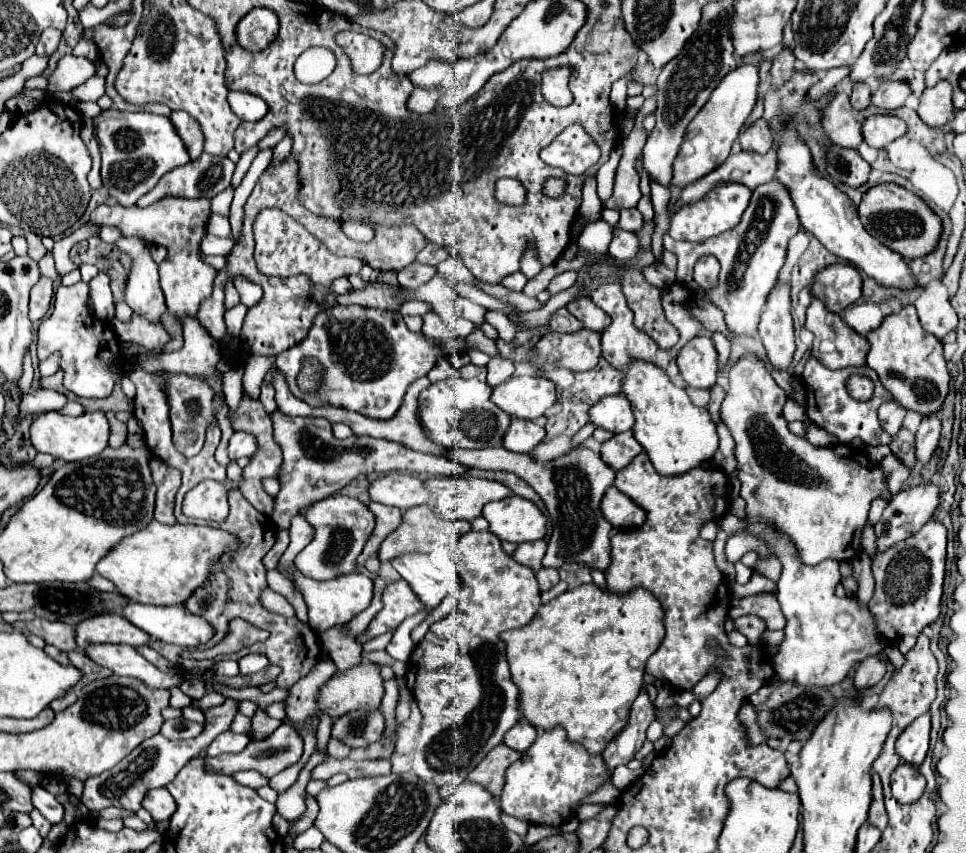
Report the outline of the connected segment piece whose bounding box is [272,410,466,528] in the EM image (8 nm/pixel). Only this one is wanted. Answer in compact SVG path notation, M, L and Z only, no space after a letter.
M276 410L272 414L272 422L274 422L274 438L280 444L284 454L282 474L278 478L282 484L282 490L276 496L276 508L274 508L272 520L282 528L290 524L290 520L298 514L302 506L328 498L330 494L338 492L348 482L352 482L358 474L416 472L416 474L430 474L430 476L460 476L466 470L466 466L450 458L420 454L398 442L368 438L368 436L350 436L350 438L338 440L334 438L330 422L326 422L326 418L314 418L314 416L290 418L290 416L284 416L280 410Z

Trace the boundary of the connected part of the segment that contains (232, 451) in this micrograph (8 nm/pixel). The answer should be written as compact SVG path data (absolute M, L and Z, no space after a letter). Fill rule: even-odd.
M234 432L234 436L228 442L228 456L230 458L252 456L254 450L258 450L258 442L252 434L246 434L246 432Z

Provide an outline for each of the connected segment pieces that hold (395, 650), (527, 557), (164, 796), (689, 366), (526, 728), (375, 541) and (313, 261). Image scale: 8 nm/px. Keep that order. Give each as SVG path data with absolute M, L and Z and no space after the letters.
M422 610L422 612L414 614L414 616L406 618L406 620L398 626L394 638L392 638L390 644L386 646L386 652L388 652L392 658L402 660L402 662L408 662L408 658L410 658L410 654L412 654L412 650L414 650L414 642L410 640L410 632L412 632L424 618L426 618L426 616L424 616L424 610Z
M538 540L538 542L526 542L526 544L520 544L518 550L514 552L514 560L518 560L520 564L524 566L530 566L532 570L540 570L542 568L542 556L546 552L546 546L544 546L544 540Z
M154 788L146 794L142 806L152 814L154 822L164 822L170 820L174 810L176 810L176 802L174 798L170 798L170 792L166 788Z
M710 336L692 338L678 354L678 368L684 382L692 388L712 388L716 382L716 348Z
M518 720L504 736L502 744L504 746L510 746L512 750L518 750L520 754L524 754L536 740L538 732L534 726L530 726L526 720Z
M370 502L370 504L368 504L368 510L374 514L376 526L374 526L374 532L372 532L372 536L368 538L362 554L358 556L358 568L364 566L364 560L366 560L370 554L376 554L376 552L378 552L380 542L382 542L392 530L396 530L396 528L400 526L400 522L402 522L402 512L400 512L398 508Z
M262 210L254 222L254 260L258 270L266 276L294 276L294 274L308 274L312 282L330 286L334 278L348 277L358 274L364 262L354 257L338 257L332 254L322 242L318 242L300 222L284 214L282 210Z

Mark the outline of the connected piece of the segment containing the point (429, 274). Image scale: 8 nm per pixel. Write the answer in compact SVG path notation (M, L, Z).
M412 262L408 268L404 268L402 272L398 272L398 282L400 282L402 288L416 290L418 286L426 284L434 276L436 276L436 268L434 266Z

